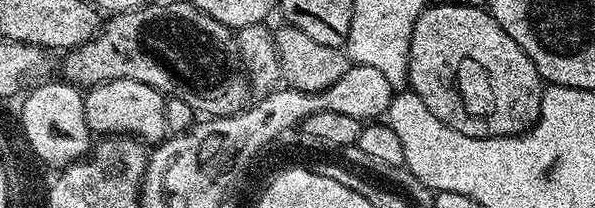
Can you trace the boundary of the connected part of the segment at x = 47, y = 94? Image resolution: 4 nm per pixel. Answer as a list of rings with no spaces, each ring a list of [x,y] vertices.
[[[66,80],[58,81],[43,82],[26,91],[21,119],[21,131],[38,161],[54,168],[70,166],[84,157],[93,145],[93,131],[85,120],[84,91]]]

